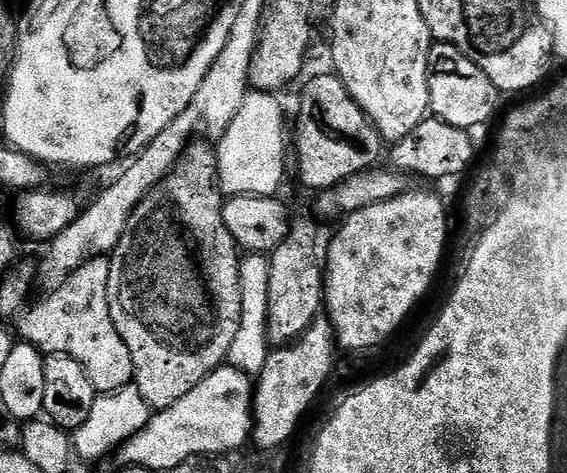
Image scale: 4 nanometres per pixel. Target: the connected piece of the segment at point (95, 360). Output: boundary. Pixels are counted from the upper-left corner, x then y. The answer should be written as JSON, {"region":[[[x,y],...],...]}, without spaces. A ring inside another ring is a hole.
{"region":[[[99,256],[74,270],[61,288],[51,289],[45,300],[20,316],[19,335],[27,343],[45,354],[57,352],[74,358],[74,362],[82,362],[82,370],[86,370],[100,394],[127,388],[134,380],[130,350],[126,350],[126,342],[122,342],[122,334],[118,334],[110,318],[109,286],[110,260],[108,256]]]}

